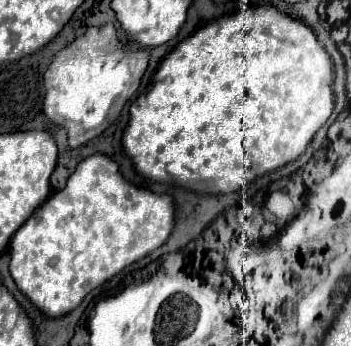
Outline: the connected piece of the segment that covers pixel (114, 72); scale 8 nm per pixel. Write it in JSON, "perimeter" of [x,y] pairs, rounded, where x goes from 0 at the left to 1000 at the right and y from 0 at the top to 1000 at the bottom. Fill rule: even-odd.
{"perimeter":[[[325,72],[251,78],[239,101],[165,147],[125,217],[125,332],[188,367],[194,419],[217,431],[279,396],[336,338],[365,286],[393,263],[399,228],[422,194],[416,147],[376,147],[342,124]]]}

